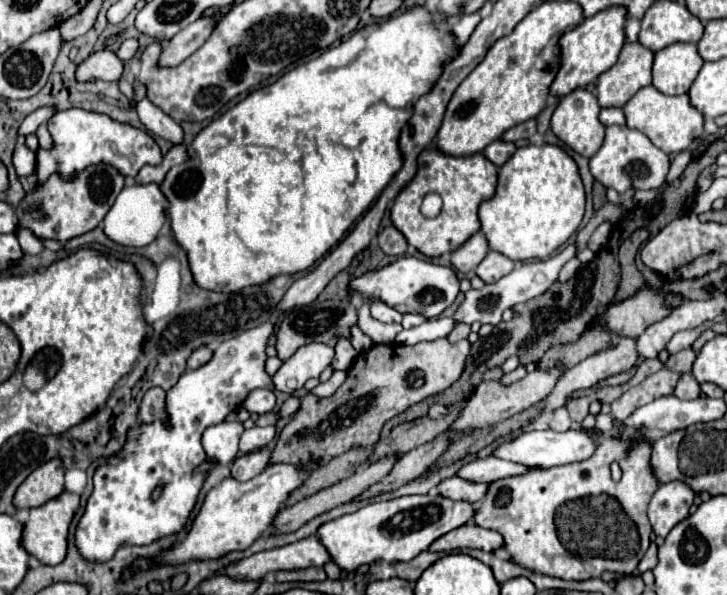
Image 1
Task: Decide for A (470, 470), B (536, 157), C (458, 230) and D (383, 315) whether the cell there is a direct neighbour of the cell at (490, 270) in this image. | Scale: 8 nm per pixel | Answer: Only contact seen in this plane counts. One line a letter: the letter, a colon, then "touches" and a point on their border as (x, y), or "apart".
A: apart
B: touches (504, 255)
C: apart
D: apart

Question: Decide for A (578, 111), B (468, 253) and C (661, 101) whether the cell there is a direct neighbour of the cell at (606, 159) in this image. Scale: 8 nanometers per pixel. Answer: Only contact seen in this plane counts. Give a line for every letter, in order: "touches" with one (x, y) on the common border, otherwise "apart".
A: touches (601, 145)
B: apart
C: touches (648, 138)

